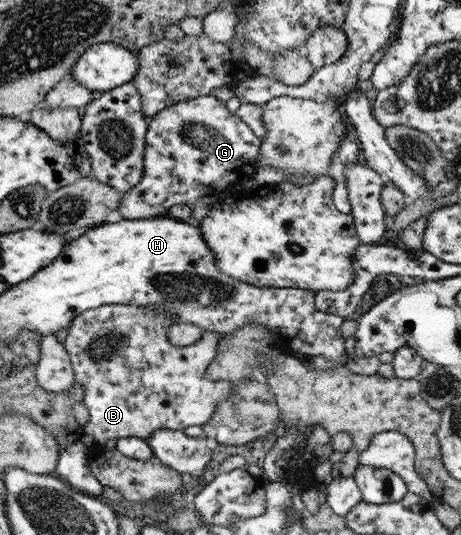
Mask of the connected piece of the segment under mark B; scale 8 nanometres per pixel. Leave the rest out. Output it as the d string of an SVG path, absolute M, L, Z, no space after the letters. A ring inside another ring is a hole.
M107 304L84 311L73 320L64 347L70 355L75 383L84 388L85 398L82 402L90 412L90 420L82 427L80 437L87 448L105 445L114 438L134 437L147 442L158 430L183 431L189 426L202 427L212 419L218 404L236 390L231 382L205 378L217 354L217 344L221 338L218 332L204 330L196 344L178 347L170 344L169 328L174 323L161 309L130 304Z

